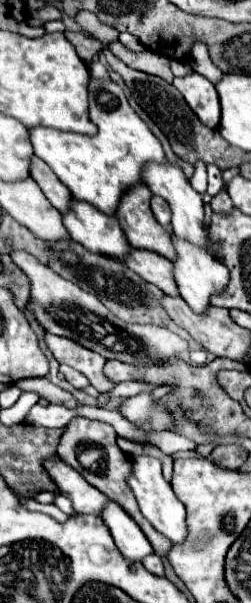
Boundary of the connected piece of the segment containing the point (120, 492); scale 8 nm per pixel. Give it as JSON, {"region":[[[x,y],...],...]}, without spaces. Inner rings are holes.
{"region":[[[74,417],[68,427],[64,429],[62,437],[60,437],[60,443],[58,443],[58,455],[64,457],[64,461],[74,467],[90,485],[94,485],[96,489],[100,489],[104,495],[108,495],[112,501],[120,503],[128,513],[130,517],[140,525],[140,529],[144,531],[144,535],[148,537],[148,541],[152,543],[154,551],[160,555],[160,557],[166,557],[168,555],[168,549],[170,549],[170,541],[164,539],[164,535],[156,533],[156,529],[142,517],[138,505],[136,505],[136,499],[134,499],[134,493],[130,491],[130,487],[126,485],[126,477],[130,475],[130,463],[128,463],[128,457],[126,453],[116,445],[116,431],[108,425],[108,423],[102,423],[102,421],[90,421],[90,419],[84,419],[84,417]],[[82,449],[92,449],[92,463],[80,463],[78,461],[78,453],[82,453]]]}

